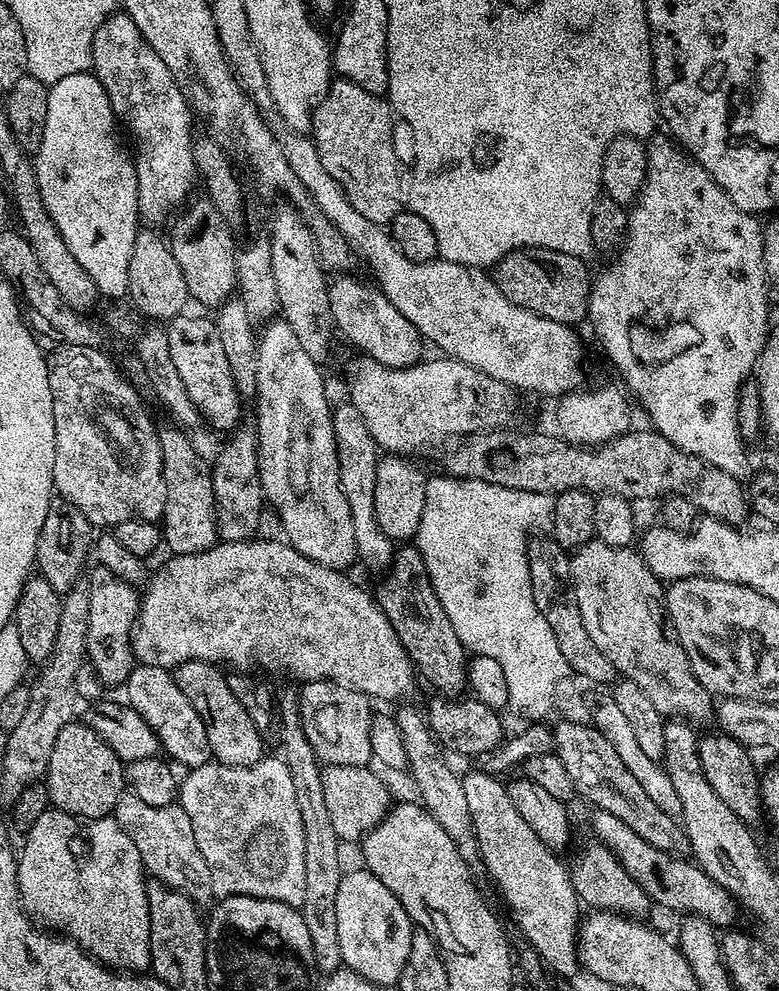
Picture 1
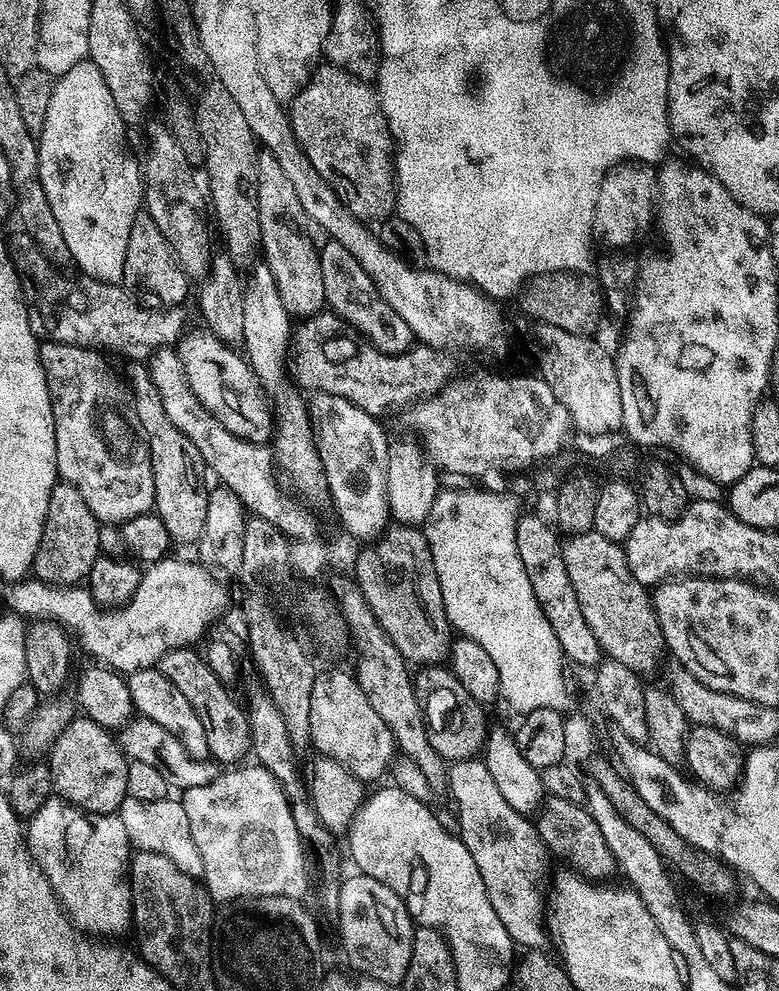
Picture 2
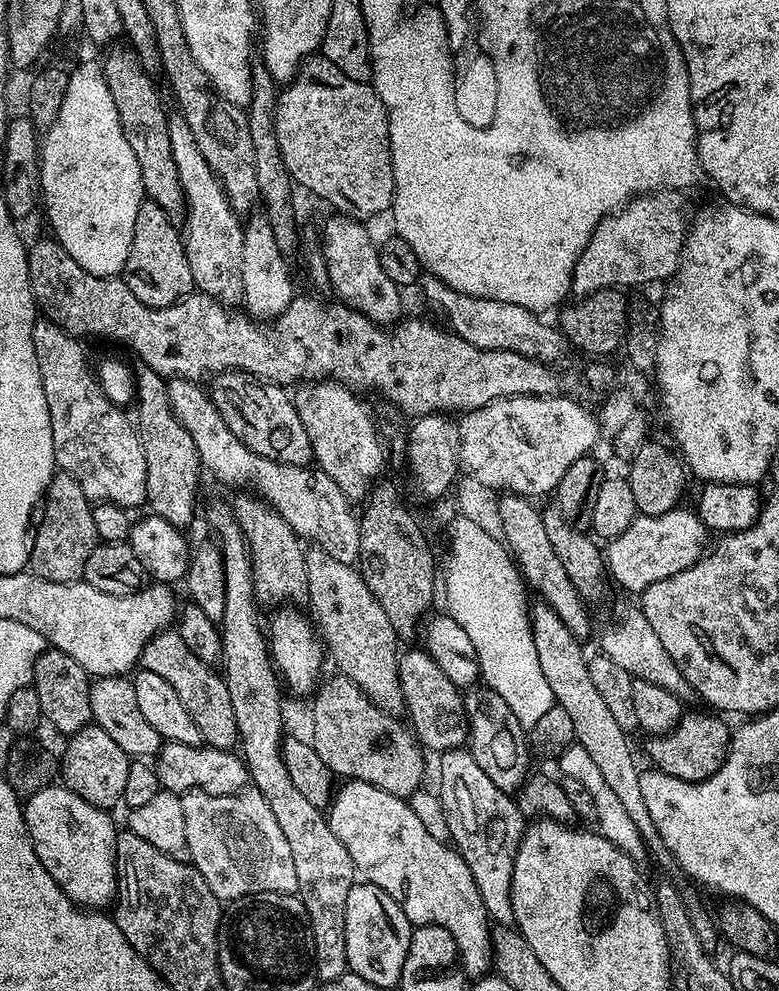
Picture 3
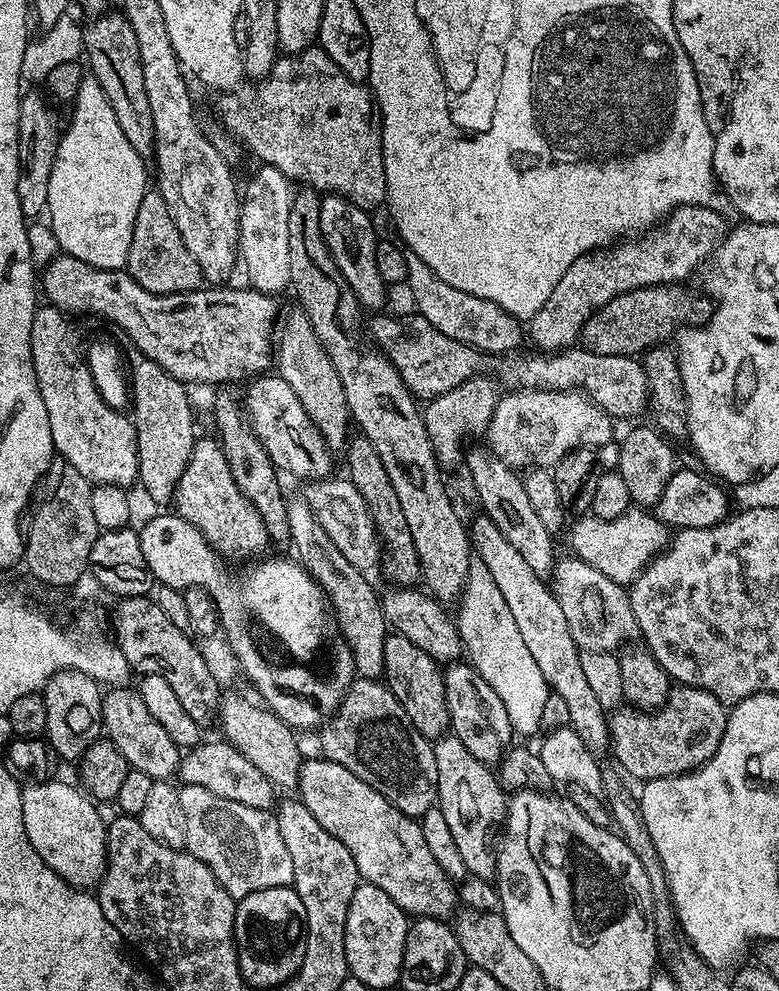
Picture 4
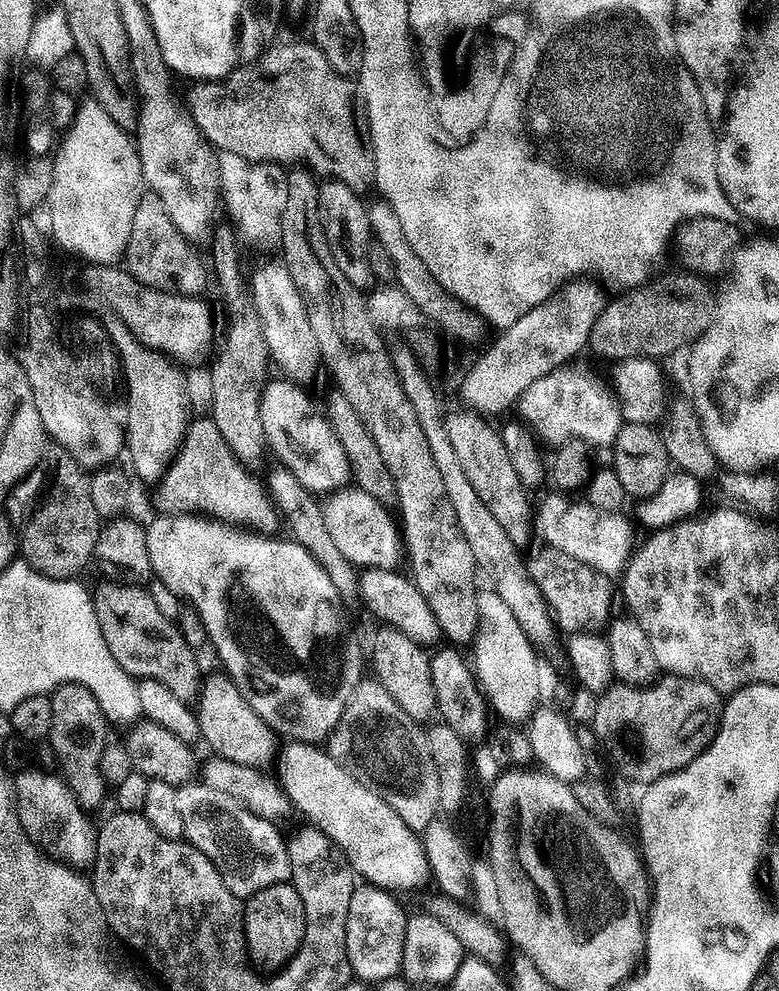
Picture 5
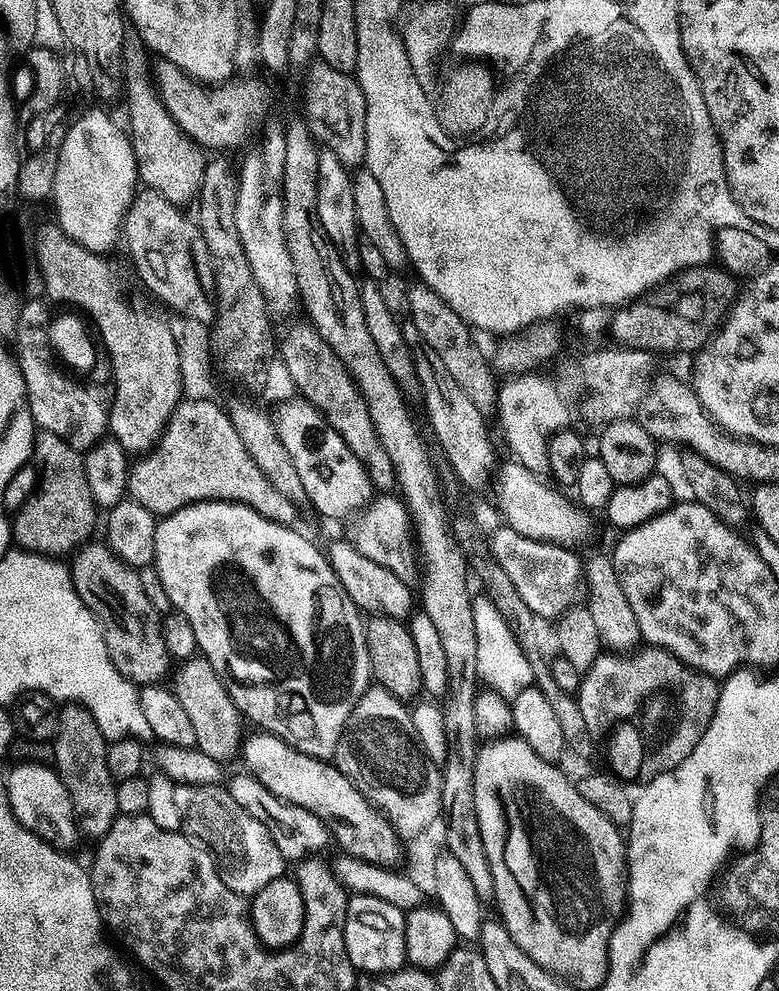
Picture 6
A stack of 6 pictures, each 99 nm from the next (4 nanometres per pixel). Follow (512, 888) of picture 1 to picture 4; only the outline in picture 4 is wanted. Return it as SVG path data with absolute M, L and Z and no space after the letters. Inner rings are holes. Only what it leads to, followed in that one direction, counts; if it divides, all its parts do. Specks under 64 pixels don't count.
M444 734L432 745L434 750L434 766L436 767L436 800L446 823L450 826L451 837L458 846L459 854L465 863L469 877L477 876L480 880L491 881L496 875L496 850L500 833L504 826L504 815L508 813L509 797L500 786L497 773L489 765L483 764L457 736Z

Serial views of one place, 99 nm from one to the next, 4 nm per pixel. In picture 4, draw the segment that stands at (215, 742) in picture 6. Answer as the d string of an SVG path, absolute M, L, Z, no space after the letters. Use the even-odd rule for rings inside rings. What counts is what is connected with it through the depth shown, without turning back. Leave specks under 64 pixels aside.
M225 695L221 699L218 728L224 731L223 739L232 744L238 754L250 758L250 762L254 762L254 766L258 766L258 770L262 770L262 774L266 774L266 778L277 789L295 789L302 763L297 733L286 722L282 722L282 718L268 711L267 707L256 704L240 696Z

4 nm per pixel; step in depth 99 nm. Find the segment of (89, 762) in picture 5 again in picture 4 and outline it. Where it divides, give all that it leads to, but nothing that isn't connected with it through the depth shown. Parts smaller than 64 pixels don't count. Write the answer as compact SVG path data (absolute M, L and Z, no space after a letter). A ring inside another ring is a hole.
M73 668L56 672L42 689L46 702L46 739L52 751L64 760L79 761L84 751L97 739L102 728L102 688L96 679Z

